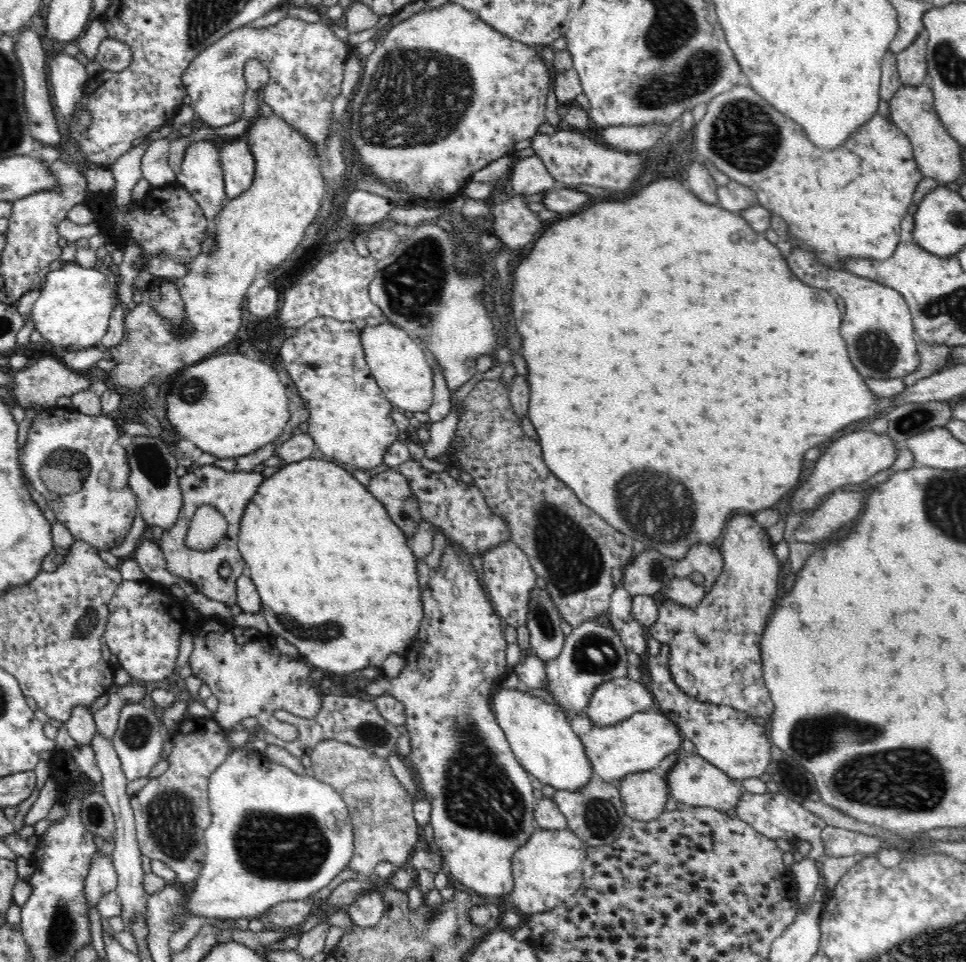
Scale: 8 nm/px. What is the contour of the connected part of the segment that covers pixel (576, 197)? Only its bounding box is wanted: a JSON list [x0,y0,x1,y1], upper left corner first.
[543,185,592,216]

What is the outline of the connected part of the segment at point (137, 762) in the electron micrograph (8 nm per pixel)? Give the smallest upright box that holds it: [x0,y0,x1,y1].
[112,701,164,781]

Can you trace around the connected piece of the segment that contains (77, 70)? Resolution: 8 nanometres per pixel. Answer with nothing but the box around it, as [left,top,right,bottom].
[50,52,91,119]

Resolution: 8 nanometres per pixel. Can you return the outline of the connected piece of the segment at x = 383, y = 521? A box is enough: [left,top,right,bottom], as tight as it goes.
[236,458,424,677]

